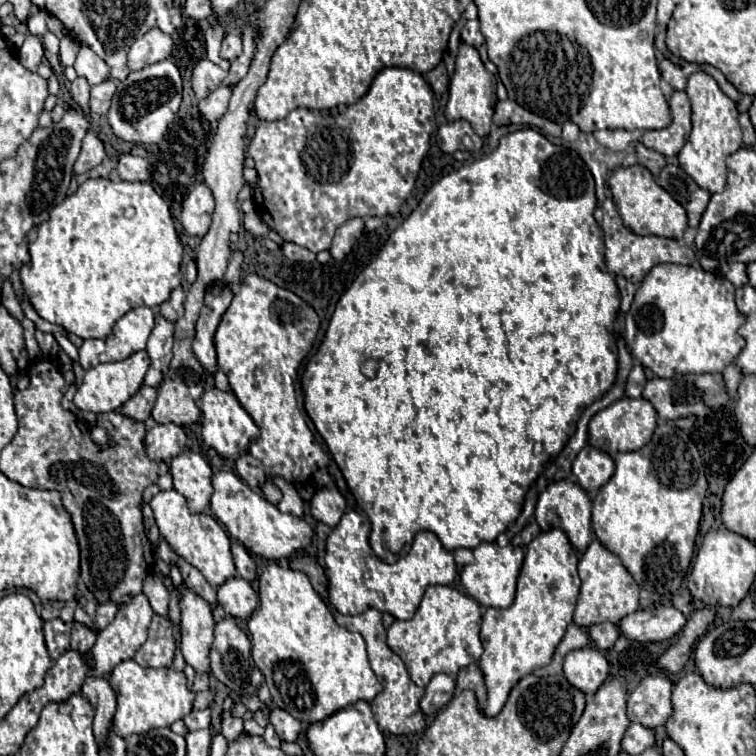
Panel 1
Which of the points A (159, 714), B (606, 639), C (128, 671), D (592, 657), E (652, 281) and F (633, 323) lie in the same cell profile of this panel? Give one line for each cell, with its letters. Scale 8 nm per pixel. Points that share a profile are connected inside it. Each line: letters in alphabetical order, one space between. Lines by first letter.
A C
B
D
E F

